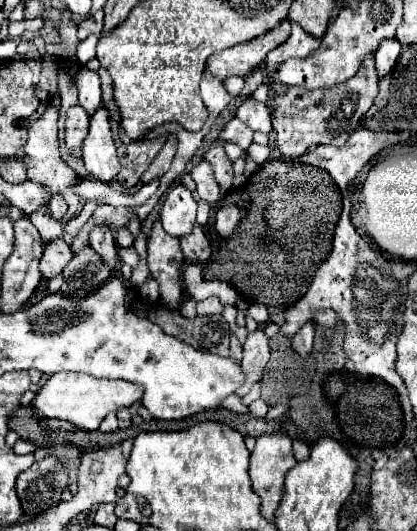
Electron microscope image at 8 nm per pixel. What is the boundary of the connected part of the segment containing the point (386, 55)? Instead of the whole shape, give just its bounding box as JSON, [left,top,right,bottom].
[375,39,401,77]

